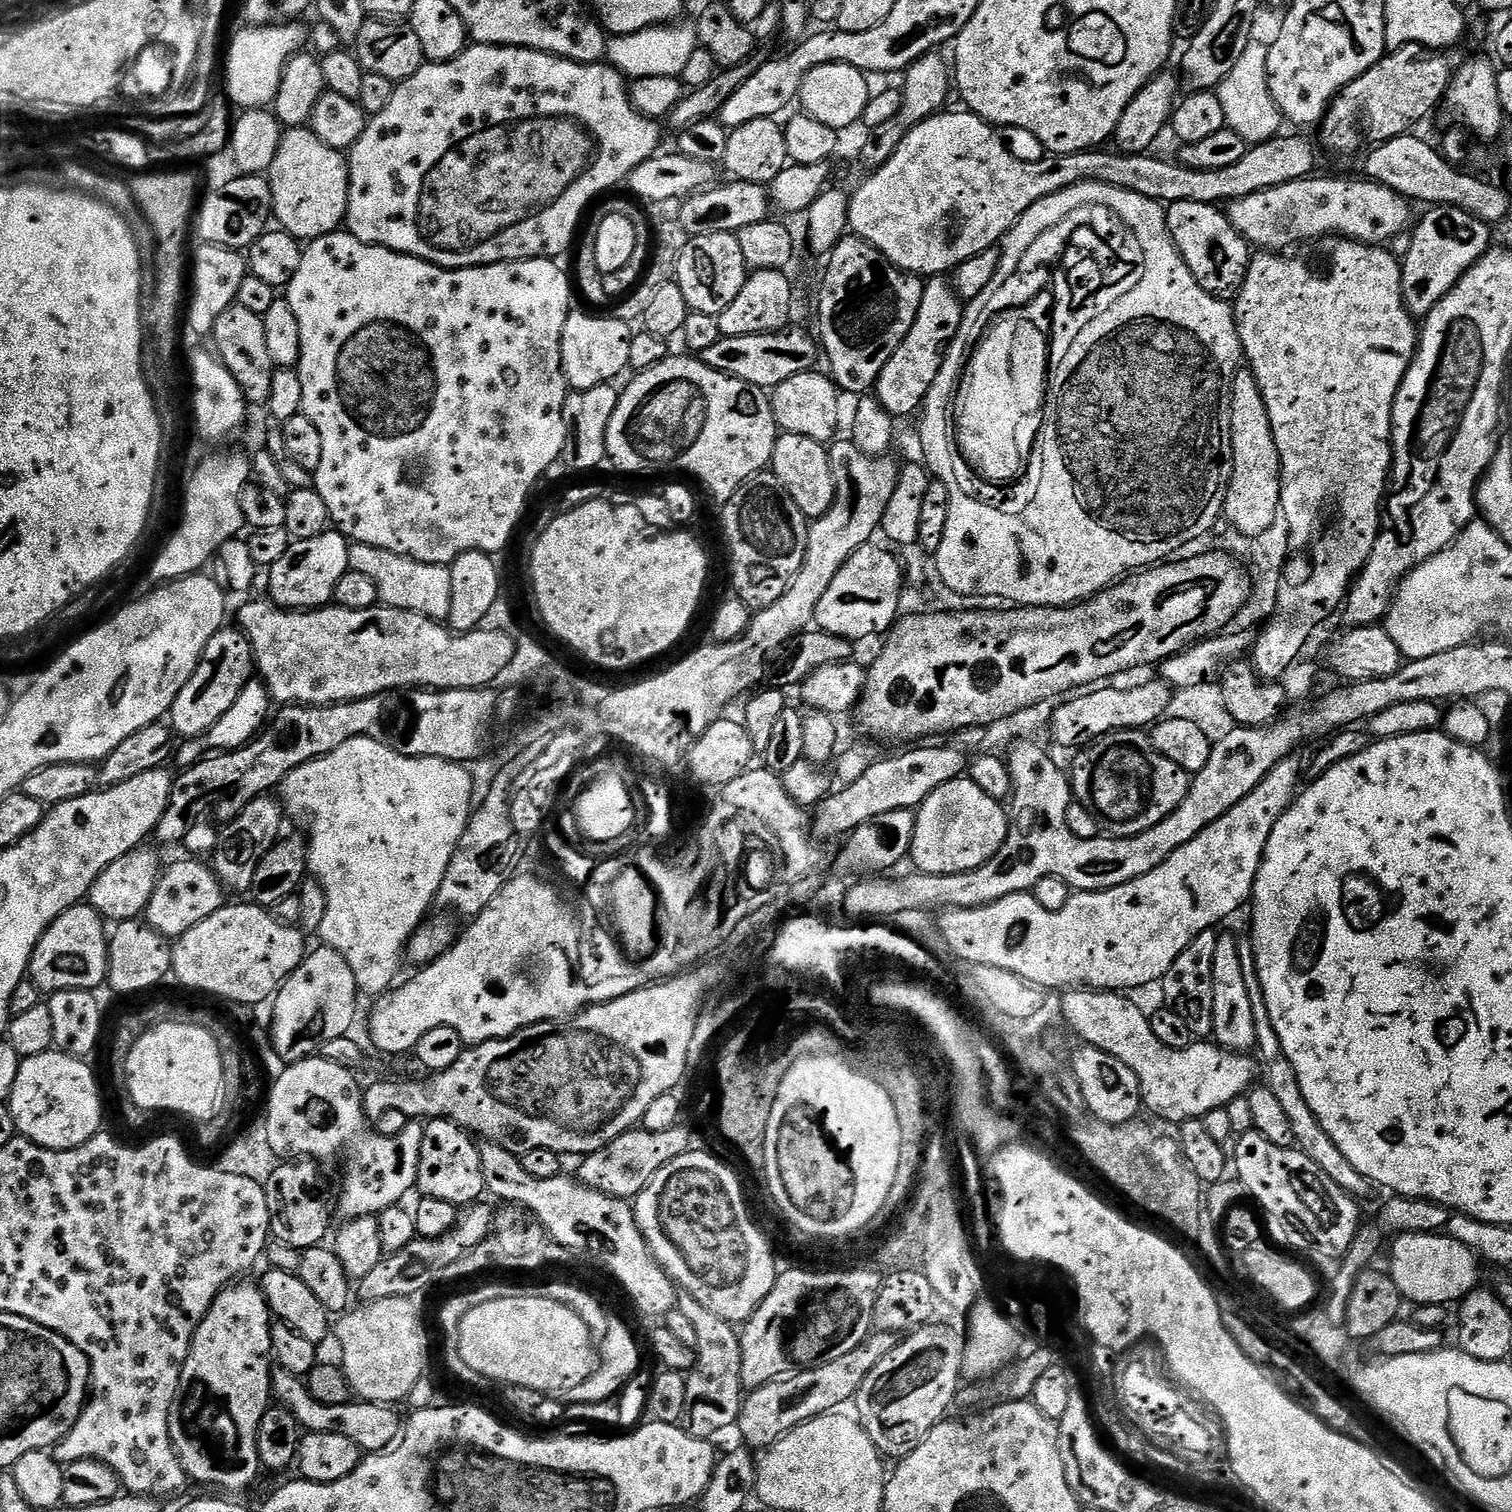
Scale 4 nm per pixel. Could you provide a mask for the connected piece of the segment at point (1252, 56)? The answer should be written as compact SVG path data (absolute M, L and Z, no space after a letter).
M1254 38L1246 46L1242 58L1234 65L1234 70L1222 78L1218 89L1222 110L1226 113L1226 125L1233 128L1249 145L1271 140L1281 131L1282 117L1268 85L1268 44Z

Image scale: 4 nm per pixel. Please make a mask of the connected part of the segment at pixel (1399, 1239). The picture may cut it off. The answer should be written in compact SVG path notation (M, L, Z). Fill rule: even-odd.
M1402 1232L1391 1241L1391 1244L1390 1275L1398 1286L1401 1297L1405 1301L1413 1300L1413 1305L1452 1306L1463 1300L1468 1293L1477 1291L1481 1287L1481 1257L1473 1249L1466 1247L1455 1235L1434 1232Z

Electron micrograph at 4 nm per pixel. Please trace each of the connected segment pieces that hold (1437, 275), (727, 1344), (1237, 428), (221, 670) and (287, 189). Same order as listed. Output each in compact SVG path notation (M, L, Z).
M1448 204L1432 206L1420 221L1415 221L1411 229L1412 241L1408 244L1408 253L1402 256L1400 266L1400 293L1404 295L1404 305L1408 307L1408 312L1414 318L1429 316L1434 310L1434 306L1440 299L1454 287L1459 280L1470 270L1470 266L1476 264L1478 258L1482 258L1493 243L1493 229L1485 222L1478 219L1474 214L1470 214L1461 208L1451 208Z
M681 1291L676 1297L676 1308L686 1319L691 1322L696 1339L696 1365L687 1373L686 1379L686 1406L680 1419L680 1427L685 1428L691 1436L703 1440L716 1438L719 1432L724 1432L728 1427L735 1425L740 1418L740 1406L744 1402L746 1389L742 1382L742 1348L740 1346L740 1332L728 1320L718 1318L718 1314L710 1314L702 1302L698 1302L689 1292Z
M1241 366L1236 369L1230 390L1230 442L1232 443L1232 475L1224 495L1223 515L1245 538L1252 538L1266 530L1280 512L1280 455L1274 442L1270 418L1266 414L1266 402L1262 390L1254 378L1252 369Z
M225 626L210 638L190 682L182 686L178 698L174 698L172 709L166 720L173 733L184 740L195 740L207 737L208 732L238 702L242 690L254 676L254 661L252 659L252 643L236 626Z
M311 127L287 129L280 137L280 145L278 146L278 154L274 154L274 162L268 167L266 173L269 182L270 190L272 191L272 213L274 220L280 224L279 227L292 235L298 241L307 242L317 240L326 234L337 231L345 223L348 215L348 195L350 194L350 182L348 181L348 161L345 153L334 150L334 146L326 146L326 142L322 142L322 138L318 138L318 134L312 132Z

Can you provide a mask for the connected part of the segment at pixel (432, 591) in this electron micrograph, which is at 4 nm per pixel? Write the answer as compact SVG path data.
M353 543L349 552L349 567L375 582L379 601L390 608L417 612L432 620L447 621L450 614L449 567L441 564L422 563L385 548Z

